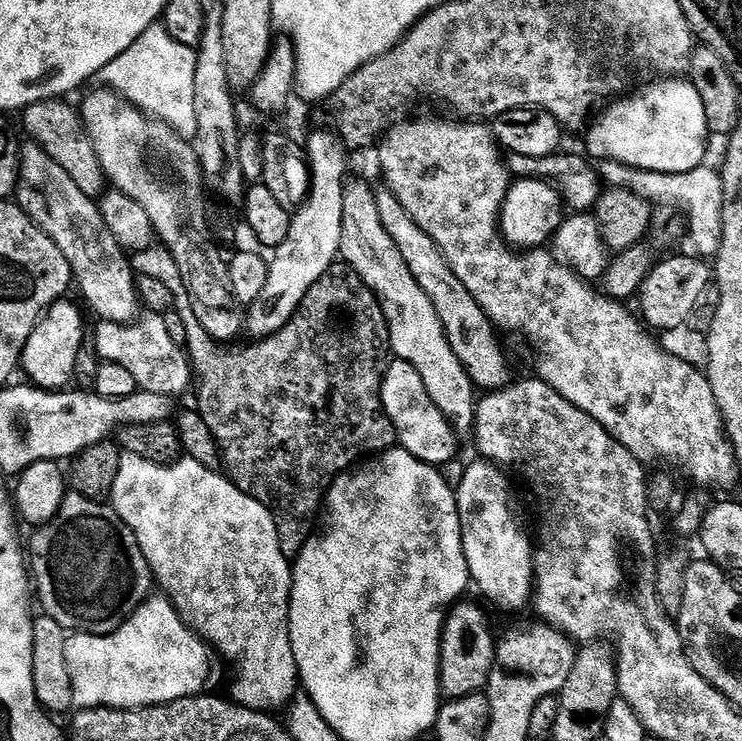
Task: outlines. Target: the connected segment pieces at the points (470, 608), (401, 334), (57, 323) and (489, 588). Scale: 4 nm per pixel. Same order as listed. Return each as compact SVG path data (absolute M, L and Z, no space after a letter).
M460 602L447 613L440 642L440 687L448 698L475 696L487 689L496 662L497 637L492 637L488 620L476 604Z
M360 178L349 179L346 184L344 185L344 192L343 192L343 200L344 200L344 212L343 212L343 234L341 240L341 248L339 255L341 256L342 260L346 260L349 264L347 264L354 273L360 277L365 285L373 292L373 295L379 300L381 304L380 310L383 312L384 317L386 319L388 330L389 330L389 349L393 350L393 352L397 355L395 356L399 361L403 363L412 364L415 366L415 369L418 370L419 376L423 378L424 385L426 386L427 393L430 394L431 400L435 402L435 405L438 406L440 410L442 410L444 416L449 418L449 423L453 427L453 431L459 437L464 438L464 436L468 435L468 437L473 433L475 429L475 405L476 405L476 397L474 398L474 394L476 394L476 387L472 382L471 378L469 377L468 373L466 372L464 366L459 362L459 358L454 354L454 350L451 348L451 344L449 343L449 338L446 334L446 330L444 328L443 322L440 320L436 308L434 308L434 304L430 297L426 294L424 290L422 290L421 286L416 283L416 280L409 272L409 268L403 263L401 265L394 264L392 261L387 259L388 253L390 253L390 249L388 245L393 243L391 240L391 236L385 230L384 224L381 222L380 216L380 206L379 206L379 197L377 193L374 191L372 192L371 186L364 180Z
M61 298L41 316L36 328L24 347L22 372L35 387L49 390L64 390L72 384L76 372L76 359L84 344L84 316L68 301Z
M478 458L472 466L466 468L463 471L462 482L459 486L457 485L456 493L456 508L459 510L460 527L463 530L463 552L465 558L467 558L467 566L469 571L469 577L473 580L474 584L478 584L482 593L490 600L498 600L499 604L504 608L512 608L518 610L524 607L527 603L530 604L534 596L534 591L536 588L536 563L535 563L535 553L534 546L530 544L530 540L527 534L520 528L519 522L516 520L512 512L512 500L510 498L510 484L503 473L505 472L499 465L493 464L484 458Z

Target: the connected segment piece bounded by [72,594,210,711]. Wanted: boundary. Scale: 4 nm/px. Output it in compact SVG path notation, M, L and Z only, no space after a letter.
M153 595L151 598L145 599L144 603L134 613L135 619L144 620L144 636L142 633L136 632L135 619L125 620L123 626L117 632L109 633L113 638L111 643L113 652L104 669L99 672L99 677L92 680L93 675L88 672L80 675L72 683L73 695L76 700L78 696L81 707L104 707L124 711L128 708L159 704L162 700L162 696L160 696L160 676L172 676L172 694L170 694L172 700L186 700L193 696L199 696L205 691L204 683L208 680L209 645L184 623L183 617L180 616L171 599L167 595L159 595Z

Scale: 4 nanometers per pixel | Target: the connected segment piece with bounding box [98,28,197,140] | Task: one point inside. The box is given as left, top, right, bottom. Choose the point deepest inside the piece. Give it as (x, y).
(157, 74)

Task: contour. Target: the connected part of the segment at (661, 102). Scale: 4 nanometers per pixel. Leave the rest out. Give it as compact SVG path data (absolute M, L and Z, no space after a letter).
M656 80L653 84L648 84L633 100L620 100L617 104L612 104L600 116L600 121L592 128L592 152L596 156L604 155L609 161L617 161L621 164L627 164L632 168L644 169L654 172L669 172L672 175L680 175L683 172L690 172L701 167L705 163L704 151L708 148L708 140L710 133L707 126L706 106L703 104L702 98L699 96L698 90L691 83L683 84L680 80Z

